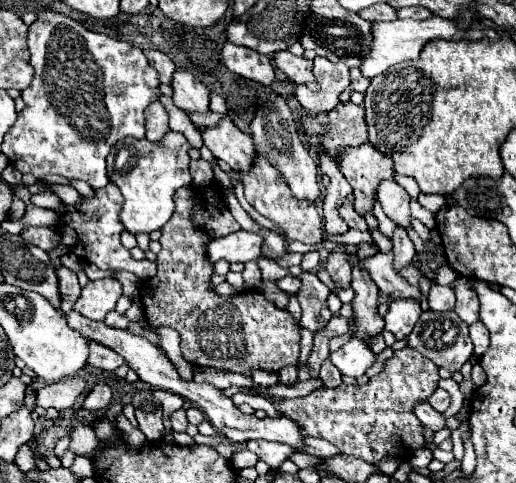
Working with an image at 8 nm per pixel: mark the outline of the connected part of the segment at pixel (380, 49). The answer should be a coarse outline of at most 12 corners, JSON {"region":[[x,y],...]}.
{"region":[[438,16],[372,24],[360,70],[374,78],[416,60],[426,42],[498,40],[498,30],[470,30]]}

